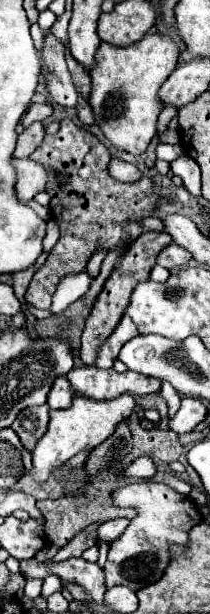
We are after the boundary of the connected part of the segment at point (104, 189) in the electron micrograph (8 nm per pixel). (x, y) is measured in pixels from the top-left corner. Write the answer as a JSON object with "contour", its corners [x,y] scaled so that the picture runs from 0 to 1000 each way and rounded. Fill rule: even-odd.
{"contour":[[[329,192],[290,195],[271,218],[214,218],[195,238],[138,257],[233,274],[214,309],[243,319],[243,355],[271,362],[290,384],[214,430],[157,446],[119,492],[138,498],[233,505],[243,482],[310,446],[395,443],[462,404],[500,404],[510,410],[557,407],[567,417],[586,417],[614,397],[681,378],[671,358],[719,352],[776,322],[729,313],[729,296],[710,290],[671,290],[662,296],[624,300],[538,293],[510,280],[529,261],[519,241],[424,212],[348,202]]]}

